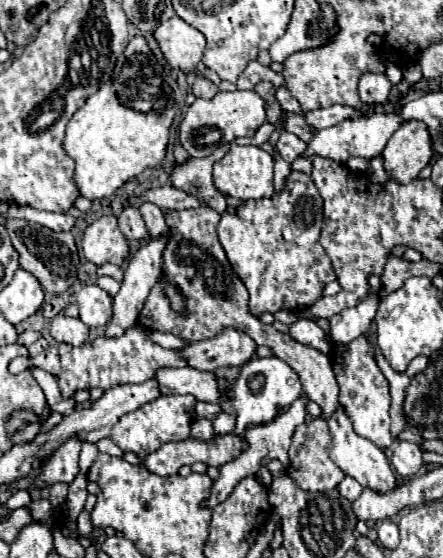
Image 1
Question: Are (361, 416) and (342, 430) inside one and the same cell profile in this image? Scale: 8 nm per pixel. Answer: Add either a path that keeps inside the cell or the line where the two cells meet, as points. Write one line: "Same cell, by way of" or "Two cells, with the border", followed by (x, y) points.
Two cells, with the border (341, 406), (345, 409), (348, 417), (350, 417), (354, 431), (360, 437), (369, 439), (372, 443), (376, 444), (376, 447), (387, 452)

